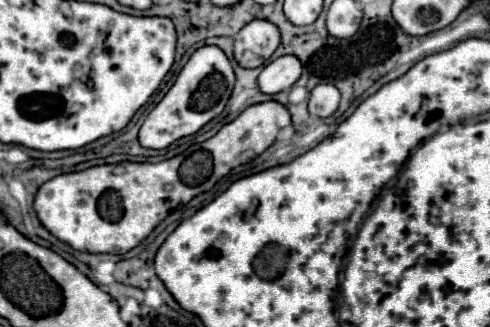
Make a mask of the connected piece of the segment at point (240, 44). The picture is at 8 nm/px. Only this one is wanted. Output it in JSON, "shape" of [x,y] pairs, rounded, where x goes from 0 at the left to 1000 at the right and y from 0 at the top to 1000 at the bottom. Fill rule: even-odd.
{"shape":[[[512,61],[480,110],[480,183],[496,208],[537,202],[569,147],[569,86],[549,61]]]}

